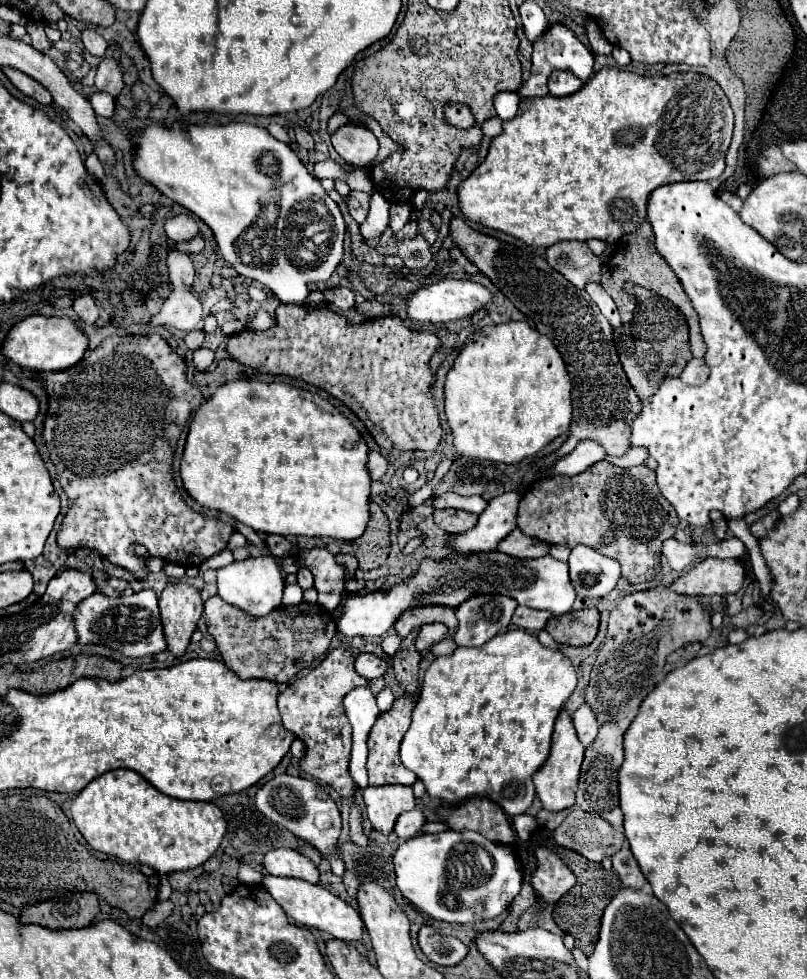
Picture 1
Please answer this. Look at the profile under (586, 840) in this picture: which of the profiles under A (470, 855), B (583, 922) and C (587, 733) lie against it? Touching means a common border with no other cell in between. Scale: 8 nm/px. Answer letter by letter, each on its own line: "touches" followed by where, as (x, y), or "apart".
A: apart
B: touches (573, 850)
C: apart

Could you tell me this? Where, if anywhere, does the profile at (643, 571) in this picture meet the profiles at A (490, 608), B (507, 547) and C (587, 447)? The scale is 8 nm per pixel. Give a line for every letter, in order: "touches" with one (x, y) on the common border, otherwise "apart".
A: apart
B: touches (532, 536)
C: touches (577, 473)

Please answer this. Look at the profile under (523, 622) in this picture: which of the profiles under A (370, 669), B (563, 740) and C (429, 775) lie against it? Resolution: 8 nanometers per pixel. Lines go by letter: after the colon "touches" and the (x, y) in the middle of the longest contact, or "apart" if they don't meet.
A: apart
B: apart
C: touches (522, 629)

